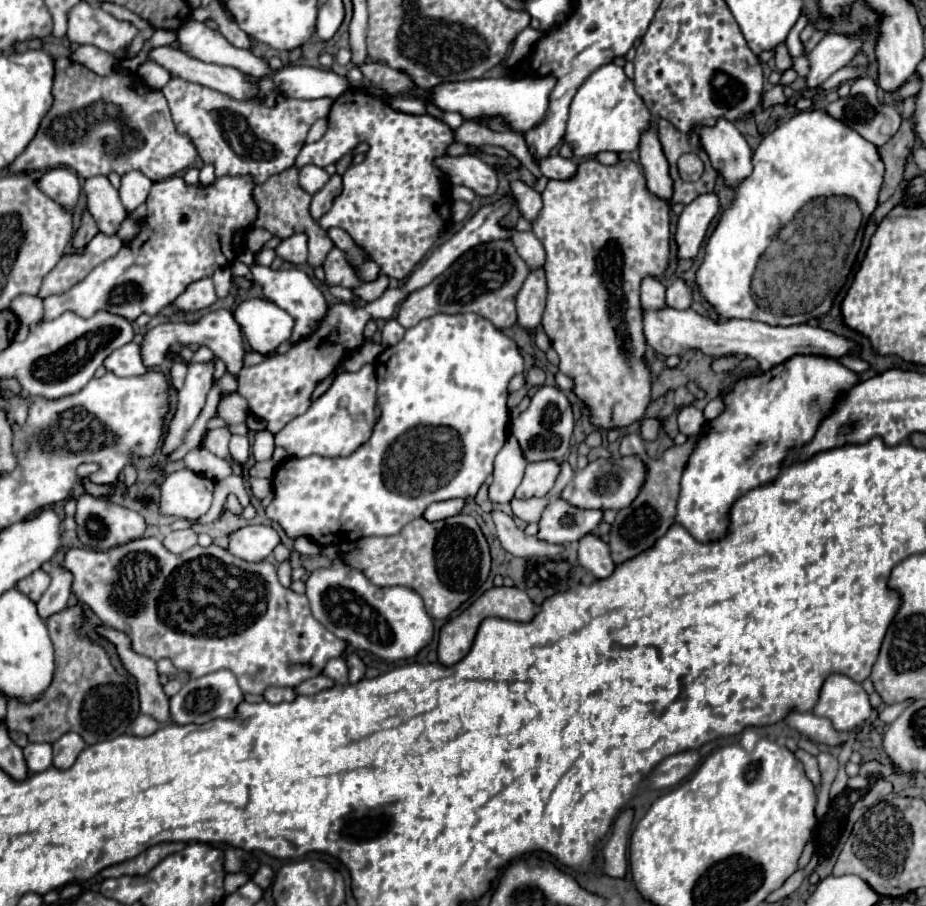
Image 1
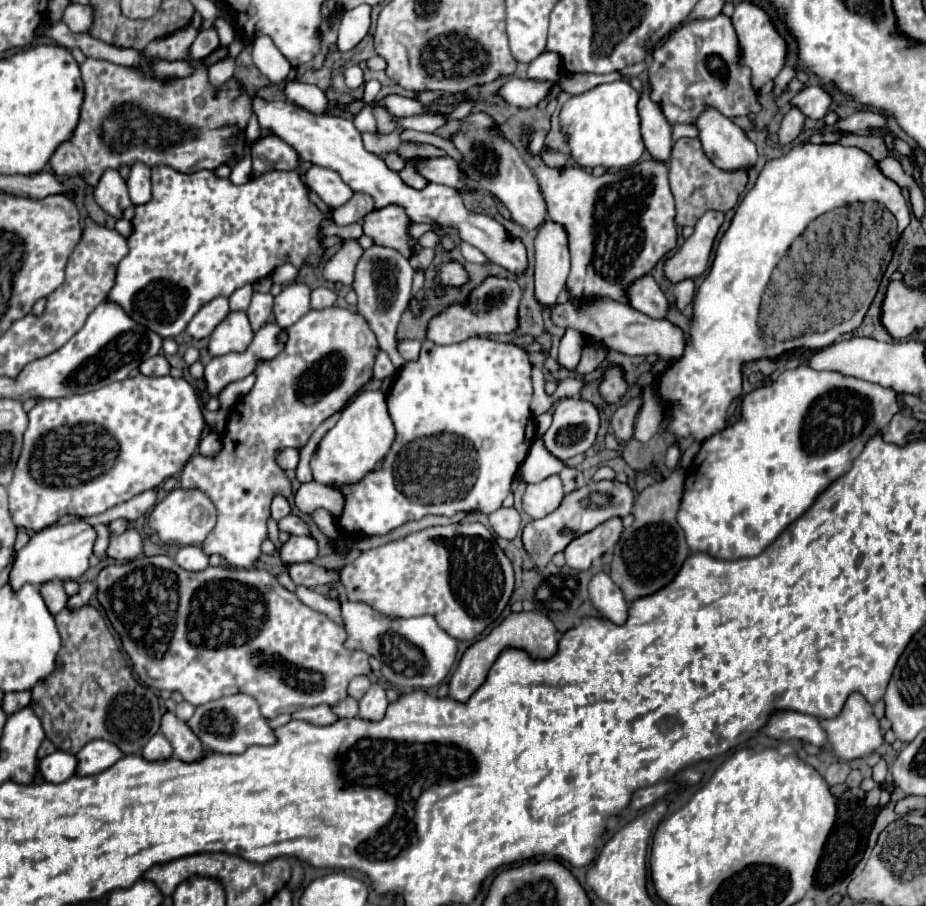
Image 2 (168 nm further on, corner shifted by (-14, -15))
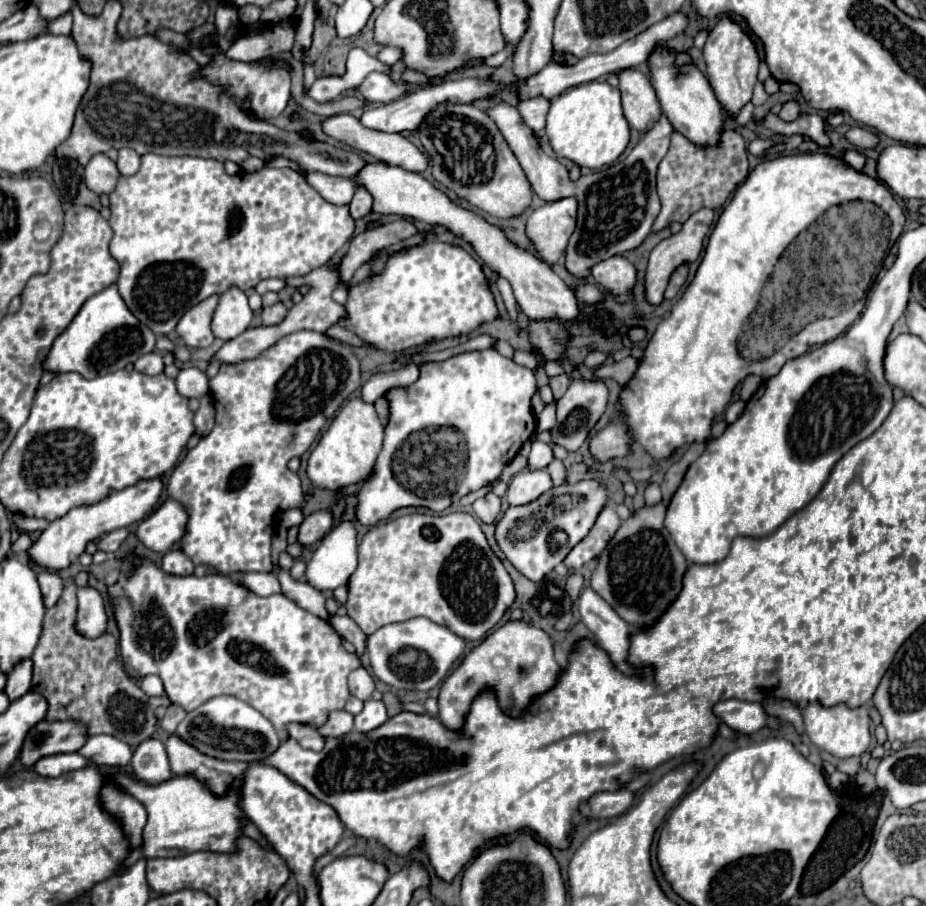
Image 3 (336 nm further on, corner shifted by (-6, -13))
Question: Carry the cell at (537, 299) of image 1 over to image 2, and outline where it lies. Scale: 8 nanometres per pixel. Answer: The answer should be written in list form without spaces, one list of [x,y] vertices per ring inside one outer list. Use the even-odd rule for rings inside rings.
[[[552,221],[538,229],[536,237],[536,271],[534,271],[534,299],[542,309],[558,303],[558,295],[566,285],[570,273],[570,255],[566,231]]]

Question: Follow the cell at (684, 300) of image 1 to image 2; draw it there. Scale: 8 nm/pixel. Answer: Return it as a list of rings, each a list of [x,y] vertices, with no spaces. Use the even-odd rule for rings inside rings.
[[[690,279],[680,281],[674,289],[674,295],[676,295],[676,307],[682,311],[694,299],[694,281],[690,281]]]

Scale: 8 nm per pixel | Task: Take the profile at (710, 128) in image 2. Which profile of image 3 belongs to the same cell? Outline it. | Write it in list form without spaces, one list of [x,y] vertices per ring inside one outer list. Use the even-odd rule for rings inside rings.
[[[658,45],[648,57],[648,67],[650,67],[650,83],[656,89],[656,97],[662,107],[662,113],[668,117],[672,127],[696,145],[718,143],[720,133],[724,129],[722,107],[718,99],[714,97],[714,91],[708,79],[692,63],[690,55],[686,51],[670,51],[668,47]]]

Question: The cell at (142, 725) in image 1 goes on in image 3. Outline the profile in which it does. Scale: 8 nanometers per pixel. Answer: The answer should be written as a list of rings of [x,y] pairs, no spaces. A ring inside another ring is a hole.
[[[146,739],[144,743],[140,743],[130,765],[134,767],[136,777],[148,785],[158,785],[172,779],[164,743],[158,739]]]

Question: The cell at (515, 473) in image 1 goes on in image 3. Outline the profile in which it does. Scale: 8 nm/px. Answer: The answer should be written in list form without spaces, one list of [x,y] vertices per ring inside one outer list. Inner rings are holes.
[[[532,439],[532,449],[530,449],[530,455],[528,455],[528,469],[546,469],[552,459],[554,457],[552,457],[550,445]]]

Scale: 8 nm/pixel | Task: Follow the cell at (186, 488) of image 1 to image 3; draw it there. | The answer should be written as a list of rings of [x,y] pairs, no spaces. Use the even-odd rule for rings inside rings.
[[[168,499],[158,511],[150,513],[144,521],[140,521],[136,535],[138,539],[156,553],[170,551],[186,529],[186,511],[180,503]]]

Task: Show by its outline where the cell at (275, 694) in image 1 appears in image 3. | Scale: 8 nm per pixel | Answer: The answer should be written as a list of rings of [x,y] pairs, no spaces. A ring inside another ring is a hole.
[[[332,711],[326,725],[322,725],[318,731],[324,737],[344,737],[354,729],[354,715],[348,711]]]

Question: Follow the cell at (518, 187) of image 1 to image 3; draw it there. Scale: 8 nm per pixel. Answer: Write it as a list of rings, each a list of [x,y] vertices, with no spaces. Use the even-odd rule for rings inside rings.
[[[440,103],[418,125],[418,137],[430,157],[432,177],[494,217],[520,215],[530,205],[532,187],[496,123],[476,105]]]

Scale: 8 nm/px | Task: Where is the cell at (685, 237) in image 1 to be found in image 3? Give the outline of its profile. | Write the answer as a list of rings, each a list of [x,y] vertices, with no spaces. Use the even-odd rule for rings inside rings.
[[[700,209],[696,211],[684,225],[682,225],[682,231],[660,241],[654,251],[650,253],[650,261],[648,261],[648,269],[646,269],[646,277],[644,277],[644,291],[646,291],[646,301],[650,305],[660,305],[662,299],[664,299],[664,289],[668,285],[668,277],[672,275],[672,271],[682,265],[682,263],[692,263],[698,259],[700,251],[702,251],[702,243],[704,243],[704,237],[708,235],[710,227],[712,227],[712,221],[714,221],[714,211],[712,209]]]

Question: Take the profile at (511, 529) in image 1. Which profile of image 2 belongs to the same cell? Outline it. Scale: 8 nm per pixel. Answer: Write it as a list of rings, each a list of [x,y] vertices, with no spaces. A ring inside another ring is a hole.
[[[502,507],[502,509],[494,511],[494,513],[490,513],[488,519],[490,519],[490,525],[496,531],[496,535],[504,537],[508,541],[512,541],[522,531],[520,513],[514,507],[510,507],[510,509]]]

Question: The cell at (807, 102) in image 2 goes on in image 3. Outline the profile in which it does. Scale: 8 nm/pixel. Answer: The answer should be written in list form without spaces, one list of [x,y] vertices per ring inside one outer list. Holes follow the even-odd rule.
[[[794,101],[784,103],[784,107],[782,107],[782,111],[780,111],[780,119],[782,119],[782,121],[794,121],[798,115],[800,115],[798,103],[794,103]]]

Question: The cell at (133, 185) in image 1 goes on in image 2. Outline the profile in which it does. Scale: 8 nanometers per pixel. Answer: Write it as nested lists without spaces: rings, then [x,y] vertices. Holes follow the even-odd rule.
[[[134,163],[128,177],[128,191],[134,205],[144,205],[152,199],[150,169],[144,163]]]

